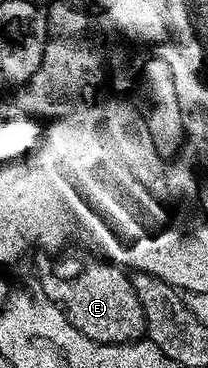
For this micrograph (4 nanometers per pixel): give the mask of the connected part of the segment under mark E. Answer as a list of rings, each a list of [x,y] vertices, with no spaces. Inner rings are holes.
[[[71,252],[40,256],[43,258],[36,263],[35,269],[39,272],[42,296],[52,301],[63,312],[65,319],[81,331],[81,335],[97,343],[129,345],[144,340],[147,331],[145,311],[128,270],[98,255]]]

